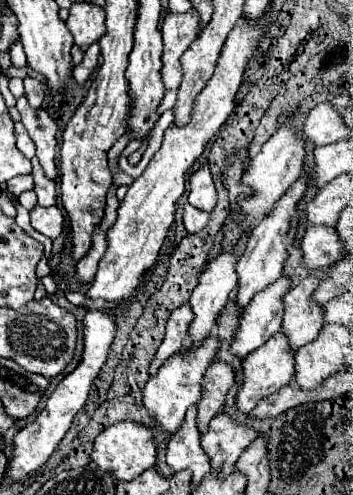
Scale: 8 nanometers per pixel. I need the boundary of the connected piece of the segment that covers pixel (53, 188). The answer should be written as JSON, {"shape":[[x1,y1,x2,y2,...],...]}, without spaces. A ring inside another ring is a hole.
{"shape":[[37,158,31,160,33,164,33,178,35,178,35,194,39,198,39,206,55,206,57,204,57,184,47,180,43,174,43,168]]}

